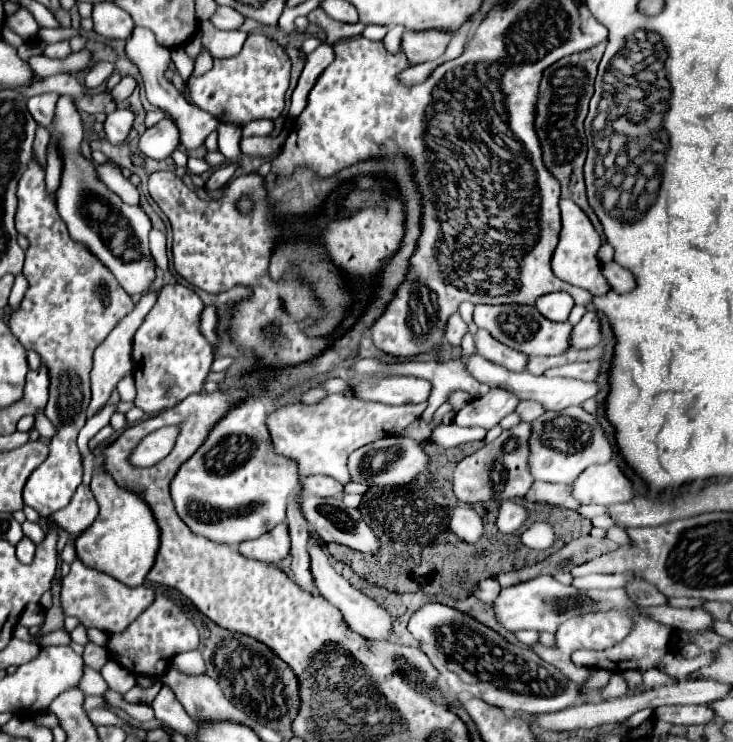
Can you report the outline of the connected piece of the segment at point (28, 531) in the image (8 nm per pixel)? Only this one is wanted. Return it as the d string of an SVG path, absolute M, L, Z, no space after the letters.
M27 520L22 524L22 530L24 535L30 538L35 545L39 544L46 535L38 523L33 523Z

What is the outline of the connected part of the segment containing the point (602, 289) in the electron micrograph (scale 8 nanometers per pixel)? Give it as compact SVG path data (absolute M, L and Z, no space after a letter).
M561 199L559 207L561 207L561 233L559 233L559 243L557 243L553 259L551 259L555 275L559 279L571 283L571 285L587 289L591 295L603 295L603 293L607 293L609 285L605 283L603 275L599 273L599 261L595 259L595 253L601 247L603 239L593 229L593 225L587 219L587 215L573 201Z

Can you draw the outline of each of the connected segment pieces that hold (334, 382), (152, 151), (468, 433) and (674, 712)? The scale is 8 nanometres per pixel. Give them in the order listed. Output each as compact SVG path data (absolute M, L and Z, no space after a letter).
M327 379L327 381L323 381L321 383L321 387L327 391L327 393L345 393L345 391L349 391L347 387L349 387L349 383L347 381L343 381L343 379Z
M167 117L167 119L161 119L155 127L149 127L141 135L139 153L143 157L163 161L163 159L171 157L171 153L177 149L177 145L179 145L179 131L177 131L175 123Z
M439 425L433 435L431 435L431 441L435 441L437 445L441 447L457 447L461 443L467 443L467 441L477 441L477 439L483 439L485 437L485 429L481 427L459 427L459 425Z
M666 705L654 711L657 719L668 721L672 725L705 725L713 721L715 713L705 705Z

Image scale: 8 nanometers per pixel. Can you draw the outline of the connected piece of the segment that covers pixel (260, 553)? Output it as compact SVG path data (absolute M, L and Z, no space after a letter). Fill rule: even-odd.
M287 523L277 525L273 531L257 537L253 541L239 543L237 551L241 551L247 559L257 559L257 561L263 561L263 563L277 565L289 553Z

